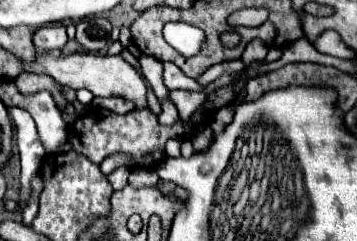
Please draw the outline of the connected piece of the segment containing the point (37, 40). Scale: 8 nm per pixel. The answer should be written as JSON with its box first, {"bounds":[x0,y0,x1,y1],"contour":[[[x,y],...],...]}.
{"bounds":[34,24,68,52],"contour":[[[62,24],[54,26],[44,26],[34,32],[34,44],[40,52],[50,52],[50,50],[62,50],[64,44],[68,42],[66,38],[66,28]]]}

